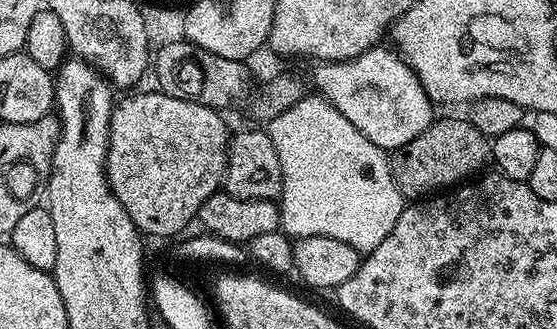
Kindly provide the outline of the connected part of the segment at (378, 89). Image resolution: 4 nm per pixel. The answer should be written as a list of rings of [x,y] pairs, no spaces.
[[[392,47],[368,48],[354,60],[321,62],[314,68],[317,68],[313,72],[313,84],[317,87],[314,89],[343,114],[363,138],[371,138],[375,146],[386,150],[407,146],[411,138],[419,138],[435,119],[433,101],[423,90],[412,66],[406,64]]]

